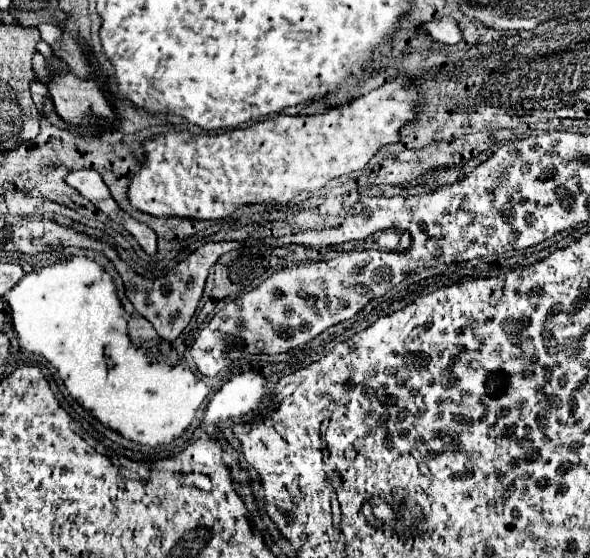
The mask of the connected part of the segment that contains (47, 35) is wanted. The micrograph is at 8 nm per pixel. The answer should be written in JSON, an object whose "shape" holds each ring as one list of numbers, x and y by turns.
{"shape":[[42,23,42,25,38,25,38,31,40,31,40,35,42,35,42,39,48,43,48,45,52,45,60,35,62,35,62,31,60,31,60,27,56,27,56,25,48,25,48,23]]}

